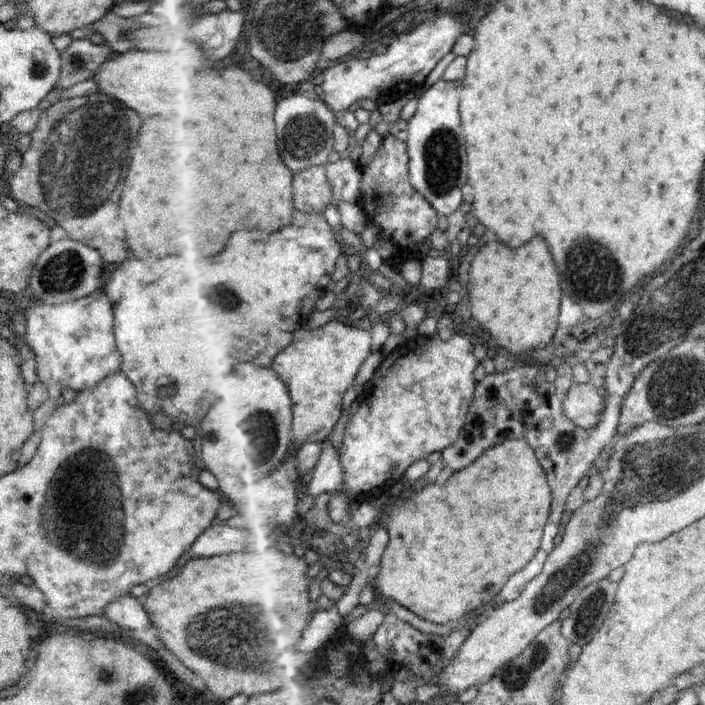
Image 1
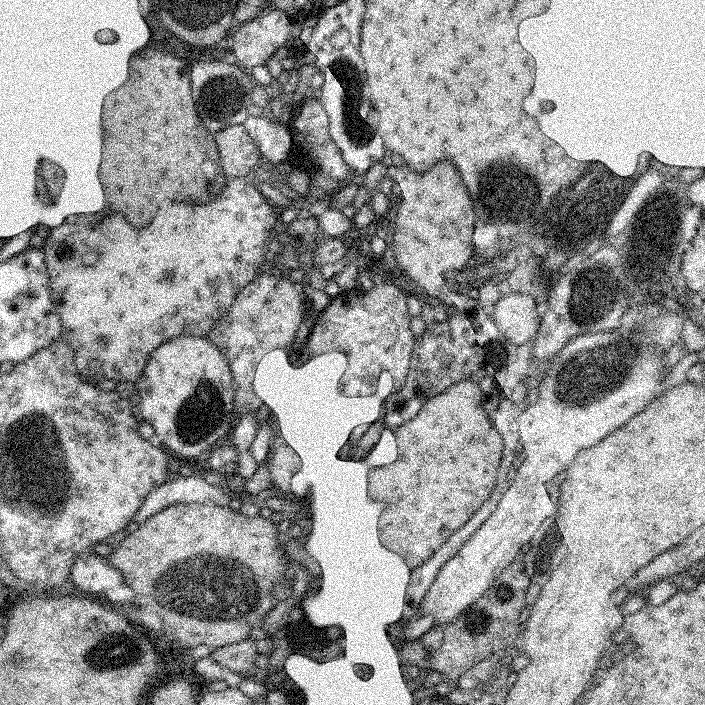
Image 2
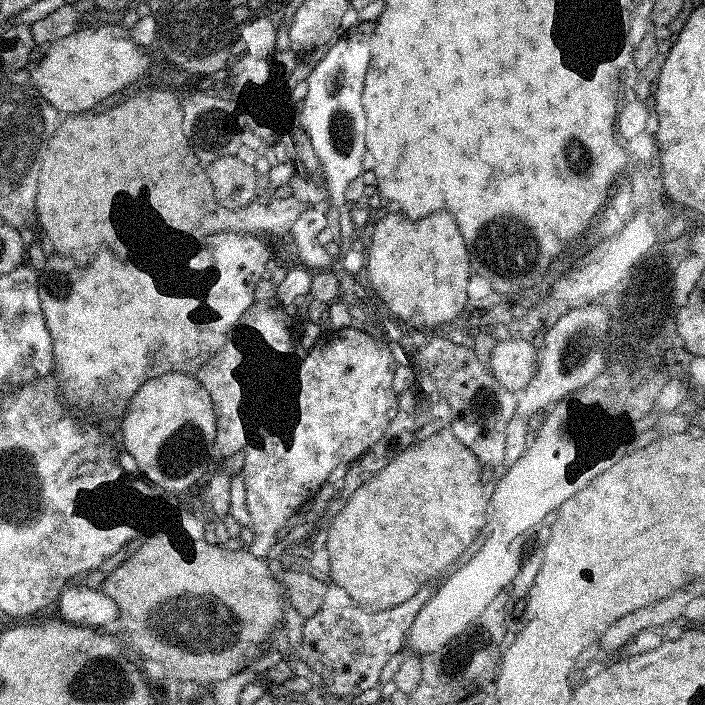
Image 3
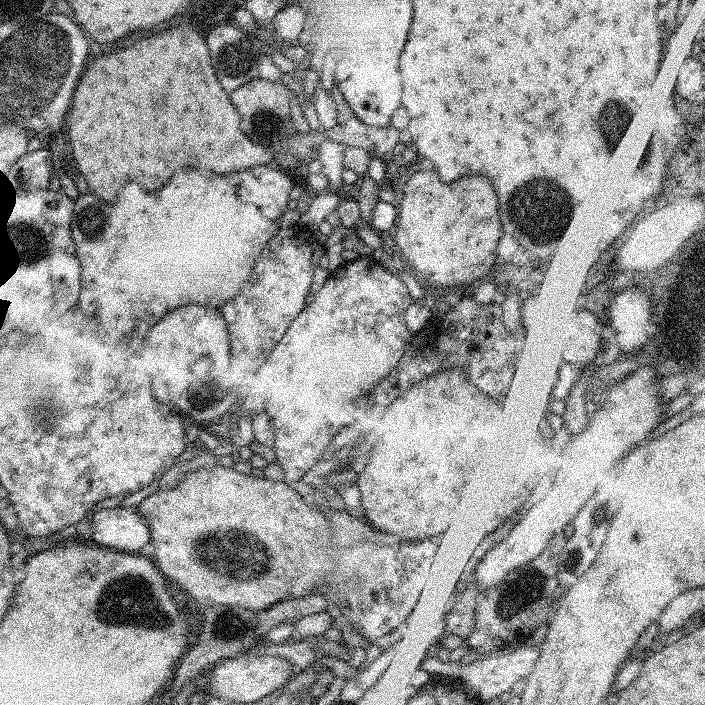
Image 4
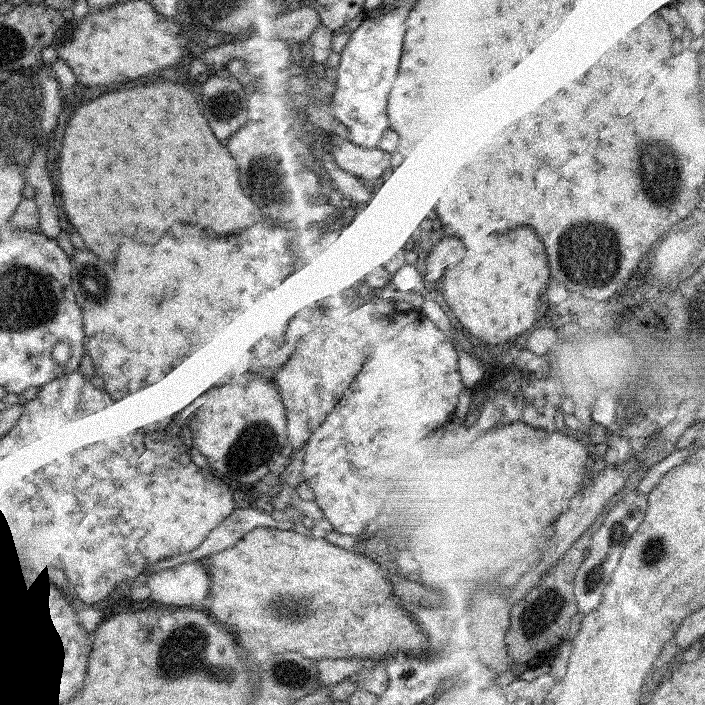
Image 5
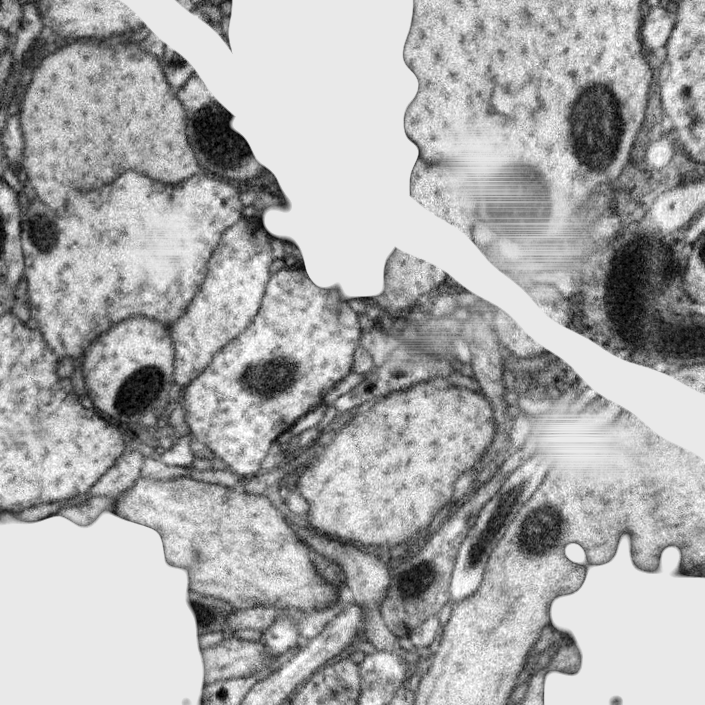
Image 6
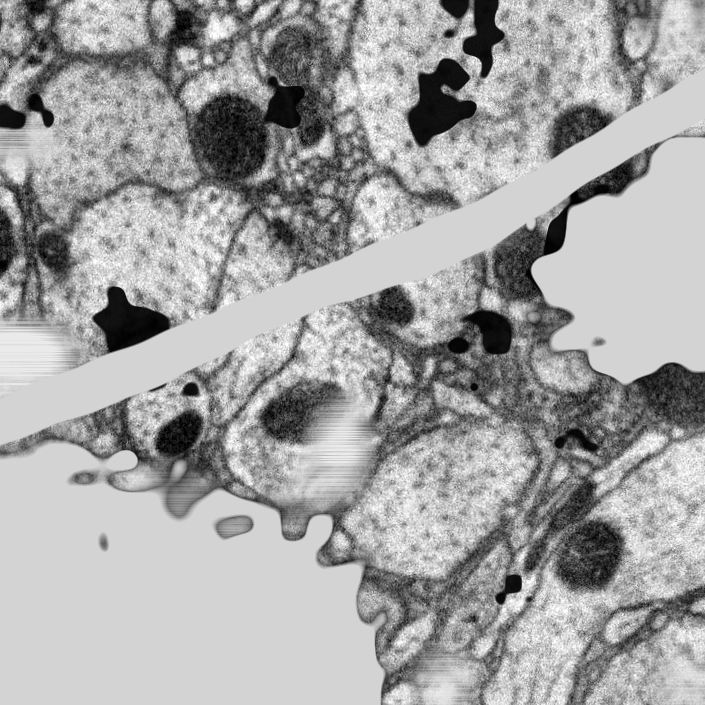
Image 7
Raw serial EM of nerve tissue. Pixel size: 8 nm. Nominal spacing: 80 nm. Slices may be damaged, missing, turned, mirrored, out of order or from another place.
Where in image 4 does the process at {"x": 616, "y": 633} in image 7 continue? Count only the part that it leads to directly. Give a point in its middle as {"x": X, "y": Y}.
{"x": 680, "y": 611}

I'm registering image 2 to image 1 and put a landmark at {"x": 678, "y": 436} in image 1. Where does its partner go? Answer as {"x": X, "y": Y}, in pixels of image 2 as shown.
{"x": 607, "y": 339}

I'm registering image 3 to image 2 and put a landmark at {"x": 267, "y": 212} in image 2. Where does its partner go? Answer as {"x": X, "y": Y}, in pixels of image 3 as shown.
{"x": 260, "y": 247}

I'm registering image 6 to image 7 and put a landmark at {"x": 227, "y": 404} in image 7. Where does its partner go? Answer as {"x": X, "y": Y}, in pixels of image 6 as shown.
{"x": 186, "y": 363}

